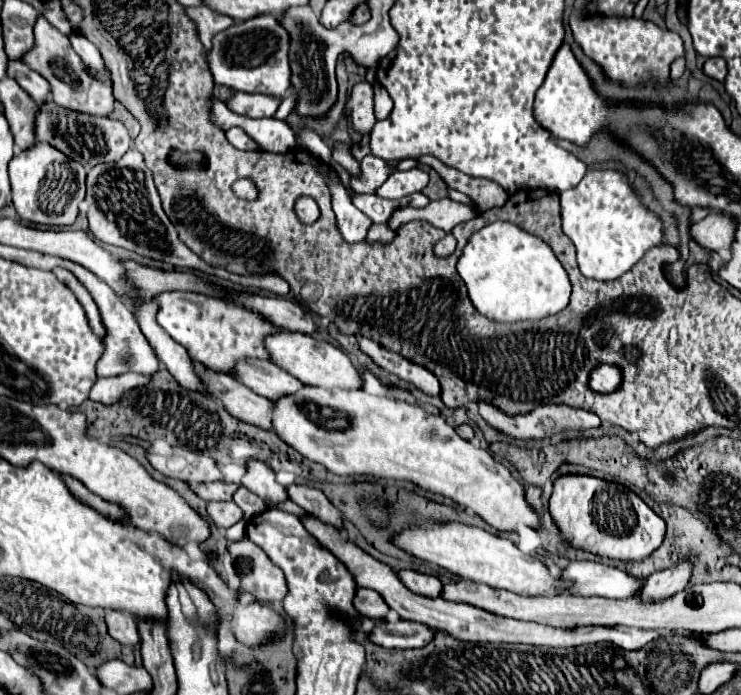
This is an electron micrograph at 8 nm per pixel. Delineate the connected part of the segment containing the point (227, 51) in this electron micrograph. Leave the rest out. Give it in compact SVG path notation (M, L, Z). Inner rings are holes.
M260 14L244 22L236 22L234 26L218 32L214 36L214 50L206 54L206 62L210 66L210 72L214 76L216 84L226 84L240 92L258 92L258 94L272 94L274 97L282 98L288 96L286 90L290 88L290 36L286 34L286 28L274 18L272 14Z

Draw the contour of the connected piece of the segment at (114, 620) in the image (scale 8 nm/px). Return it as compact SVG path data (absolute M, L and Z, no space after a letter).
M108 610L106 612L106 624L108 624L110 636L114 640L118 640L120 644L124 644L124 646L140 644L136 622L124 610Z

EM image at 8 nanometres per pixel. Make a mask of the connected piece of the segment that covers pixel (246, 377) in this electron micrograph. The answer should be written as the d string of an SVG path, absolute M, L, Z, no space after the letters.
M244 358L238 362L238 374L230 376L264 398L278 398L282 394L296 392L302 386L300 380L260 358Z

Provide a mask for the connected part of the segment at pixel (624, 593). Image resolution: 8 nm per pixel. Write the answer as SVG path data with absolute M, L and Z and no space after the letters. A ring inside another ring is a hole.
M570 562L568 568L562 570L562 578L566 582L574 582L574 590L570 594L576 596L606 596L606 598L632 598L642 582L634 576L600 564L600 562Z

